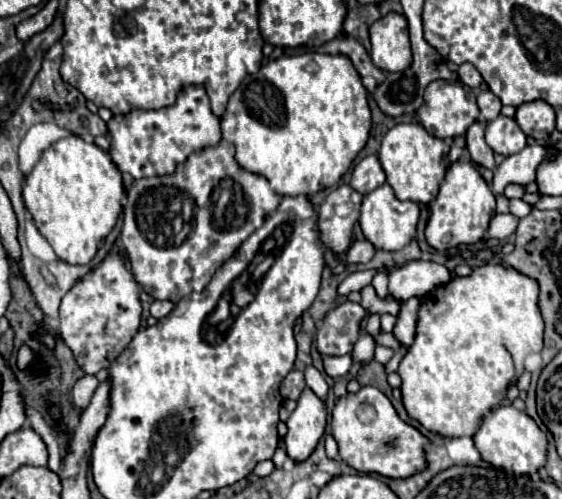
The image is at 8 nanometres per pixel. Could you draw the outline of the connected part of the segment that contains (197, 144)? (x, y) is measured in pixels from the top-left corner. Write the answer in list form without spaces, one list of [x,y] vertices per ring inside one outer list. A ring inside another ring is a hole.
[[[187,86],[171,108],[113,116],[107,126],[111,136],[111,158],[119,170],[131,178],[173,172],[175,164],[183,162],[191,152],[221,140],[219,118],[213,116],[209,98],[199,86]]]

